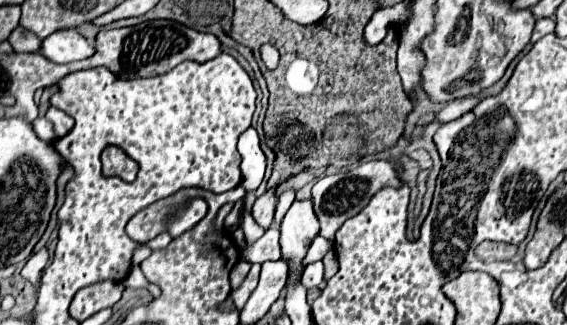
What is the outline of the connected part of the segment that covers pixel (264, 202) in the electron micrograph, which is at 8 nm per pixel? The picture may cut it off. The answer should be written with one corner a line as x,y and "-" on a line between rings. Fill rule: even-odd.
266,190
266,192
254,202
252,216
254,216
254,220
256,220
264,230
268,230
270,224
272,224
272,220
274,220
274,208
276,208
274,190

